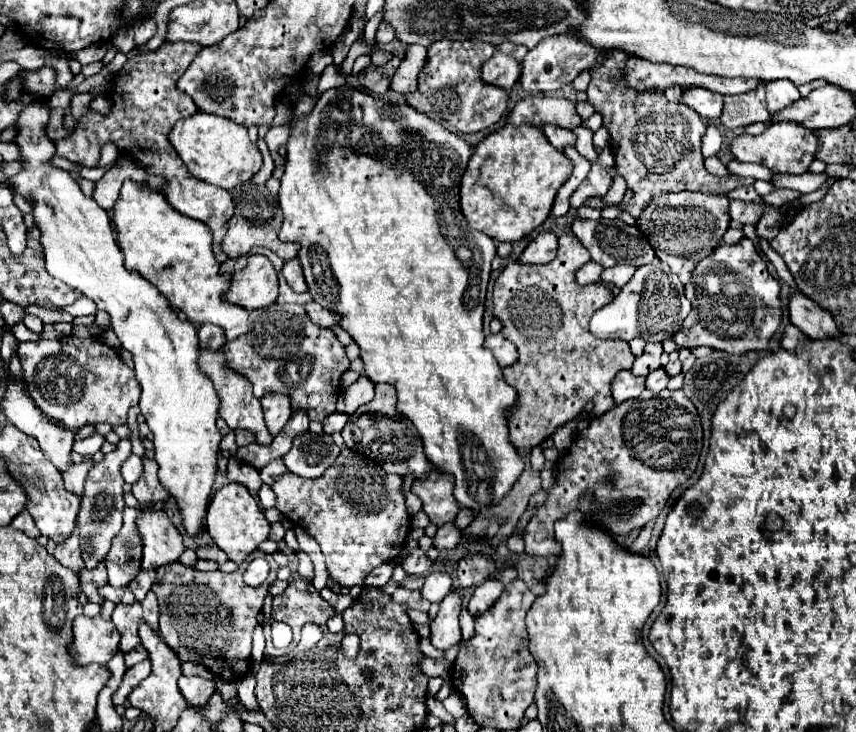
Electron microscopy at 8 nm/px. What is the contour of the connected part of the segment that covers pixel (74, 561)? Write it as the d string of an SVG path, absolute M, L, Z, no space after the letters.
M75 527L75 531L73 531L63 543L55 543L53 539L49 539L47 551L49 551L49 555L53 555L61 565L65 565L65 567L69 567L71 571L77 573L77 571L83 567L79 541L81 541L81 535L79 535L79 529Z

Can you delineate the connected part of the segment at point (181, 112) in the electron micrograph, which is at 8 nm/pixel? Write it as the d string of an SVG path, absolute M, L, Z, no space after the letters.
M192 42L163 43L157 51L147 51L143 55L135 55L127 59L121 71L115 73L111 81L111 109L107 115L89 109L85 115L79 117L77 129L71 137L55 141L55 153L85 167L95 167L99 161L99 151L105 143L115 143L117 149L139 149L149 153L149 161L145 165L147 175L159 175L167 179L167 185L159 189L165 195L167 203L193 219L203 221L209 225L213 233L213 253L223 263L227 255L221 251L221 239L225 235L225 225L233 215L233 201L227 191L213 187L209 183L201 183L193 179L185 171L185 163L181 163L179 155L173 151L167 135L173 129L177 119L189 117L197 113L197 107L189 95L177 89L177 79L185 73L191 61L203 47Z

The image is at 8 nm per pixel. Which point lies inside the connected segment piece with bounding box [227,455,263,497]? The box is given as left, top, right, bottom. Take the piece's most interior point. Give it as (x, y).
(241, 472)

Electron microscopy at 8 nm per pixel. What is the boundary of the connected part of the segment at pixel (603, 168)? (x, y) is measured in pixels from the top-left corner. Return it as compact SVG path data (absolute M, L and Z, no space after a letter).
M605 147L597 161L591 163L591 171L585 183L581 183L581 187L577 187L577 191L571 195L571 207L579 209L589 197L605 197L605 193L611 187L611 177L609 177L607 166L614 163L611 147Z

